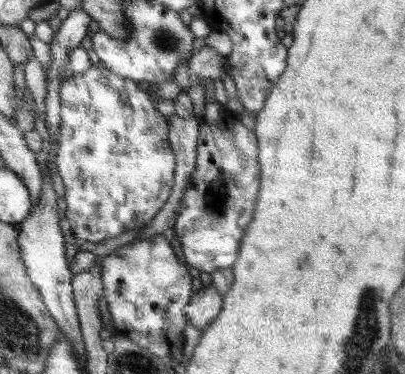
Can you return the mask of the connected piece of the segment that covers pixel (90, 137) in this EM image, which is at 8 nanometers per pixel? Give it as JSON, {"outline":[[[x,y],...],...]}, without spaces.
{"outline":[[[92,64],[85,72],[74,75],[70,79],[65,78],[60,88],[61,108],[60,108],[60,134],[58,138],[58,151],[55,160],[57,161],[57,172],[63,185],[65,185],[65,202],[67,203],[66,218],[69,220],[71,230],[78,243],[99,244],[100,242],[116,238],[126,231],[141,229],[147,226],[148,222],[165,206],[165,202],[171,196],[173,185],[175,185],[176,158],[168,141],[168,120],[153,105],[149,95],[138,87],[138,82],[131,81],[114,73],[99,64]]]}

